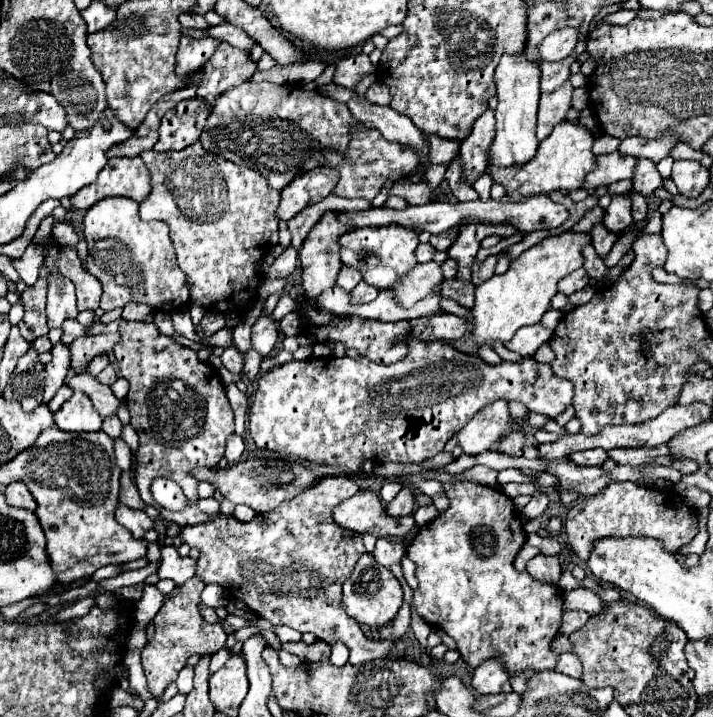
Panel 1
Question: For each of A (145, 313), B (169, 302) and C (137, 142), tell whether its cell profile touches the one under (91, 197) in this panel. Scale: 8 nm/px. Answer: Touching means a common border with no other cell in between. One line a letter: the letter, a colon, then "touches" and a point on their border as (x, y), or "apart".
A: apart
B: touches (114, 196)
C: touches (124, 156)

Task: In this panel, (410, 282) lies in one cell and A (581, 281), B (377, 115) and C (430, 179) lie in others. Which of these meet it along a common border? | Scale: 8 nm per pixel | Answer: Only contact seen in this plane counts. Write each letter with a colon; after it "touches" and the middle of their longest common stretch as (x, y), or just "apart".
A: apart
B: apart
C: apart

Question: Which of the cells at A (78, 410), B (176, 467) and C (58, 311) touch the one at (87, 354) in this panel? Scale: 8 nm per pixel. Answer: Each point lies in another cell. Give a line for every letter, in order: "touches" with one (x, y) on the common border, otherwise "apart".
A: apart
B: touches (117, 341)
C: apart

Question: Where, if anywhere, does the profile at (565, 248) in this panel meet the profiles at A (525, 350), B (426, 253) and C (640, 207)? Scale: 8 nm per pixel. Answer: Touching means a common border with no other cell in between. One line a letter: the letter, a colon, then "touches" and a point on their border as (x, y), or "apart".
A: touches (519, 329)
B: apart
C: apart

